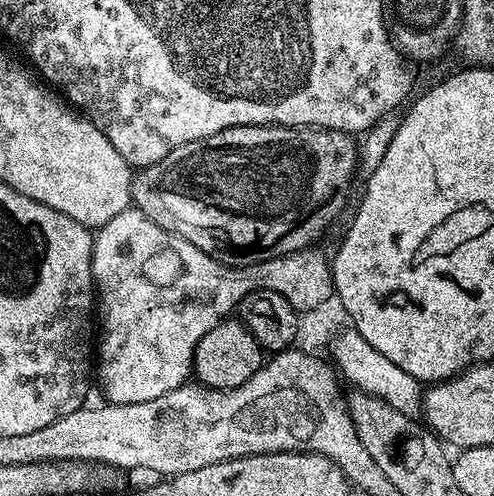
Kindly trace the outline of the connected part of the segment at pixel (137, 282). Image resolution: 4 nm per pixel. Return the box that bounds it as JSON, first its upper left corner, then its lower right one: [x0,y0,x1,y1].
[92,208,335,405]

